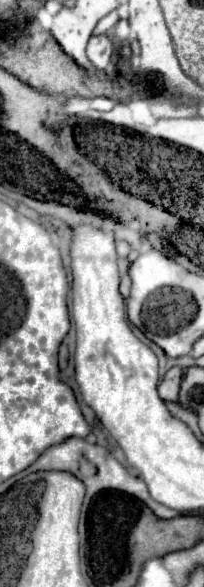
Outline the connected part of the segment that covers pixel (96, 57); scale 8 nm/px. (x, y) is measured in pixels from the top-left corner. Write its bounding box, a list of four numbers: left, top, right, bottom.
[88,35,112,69]

